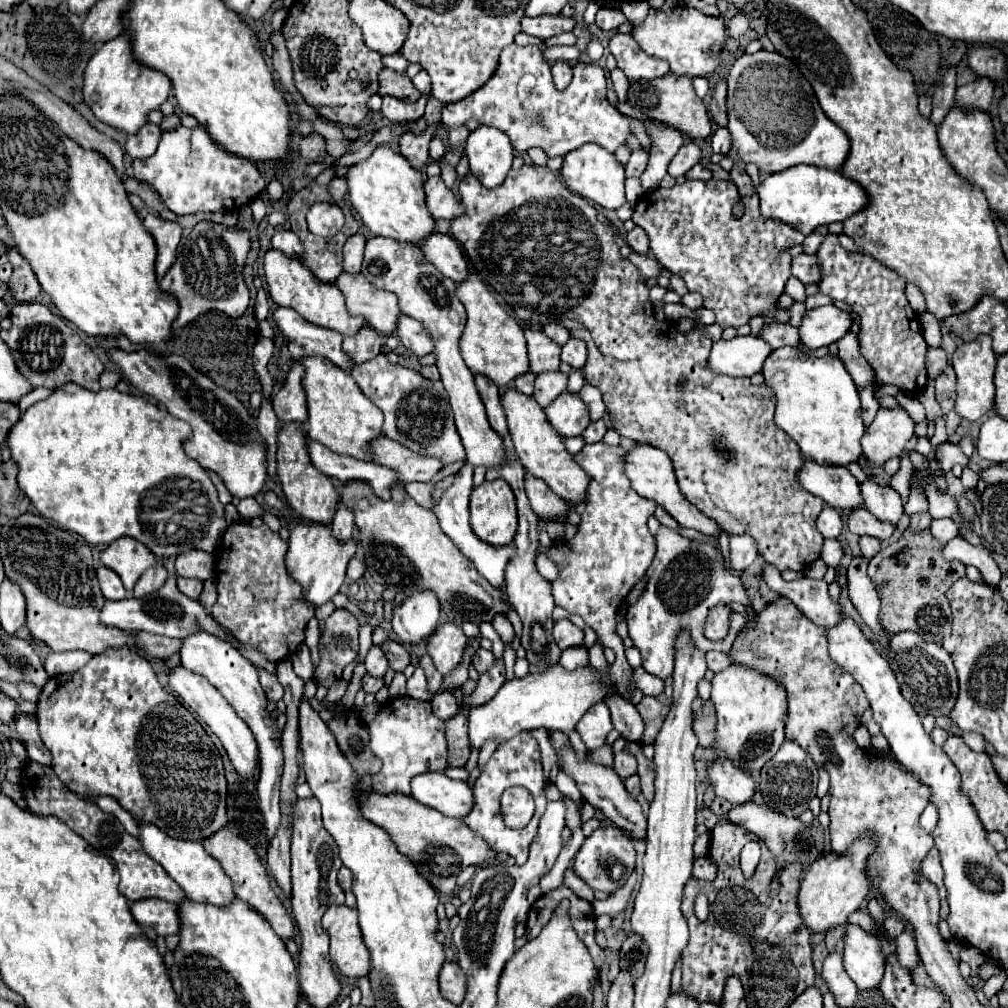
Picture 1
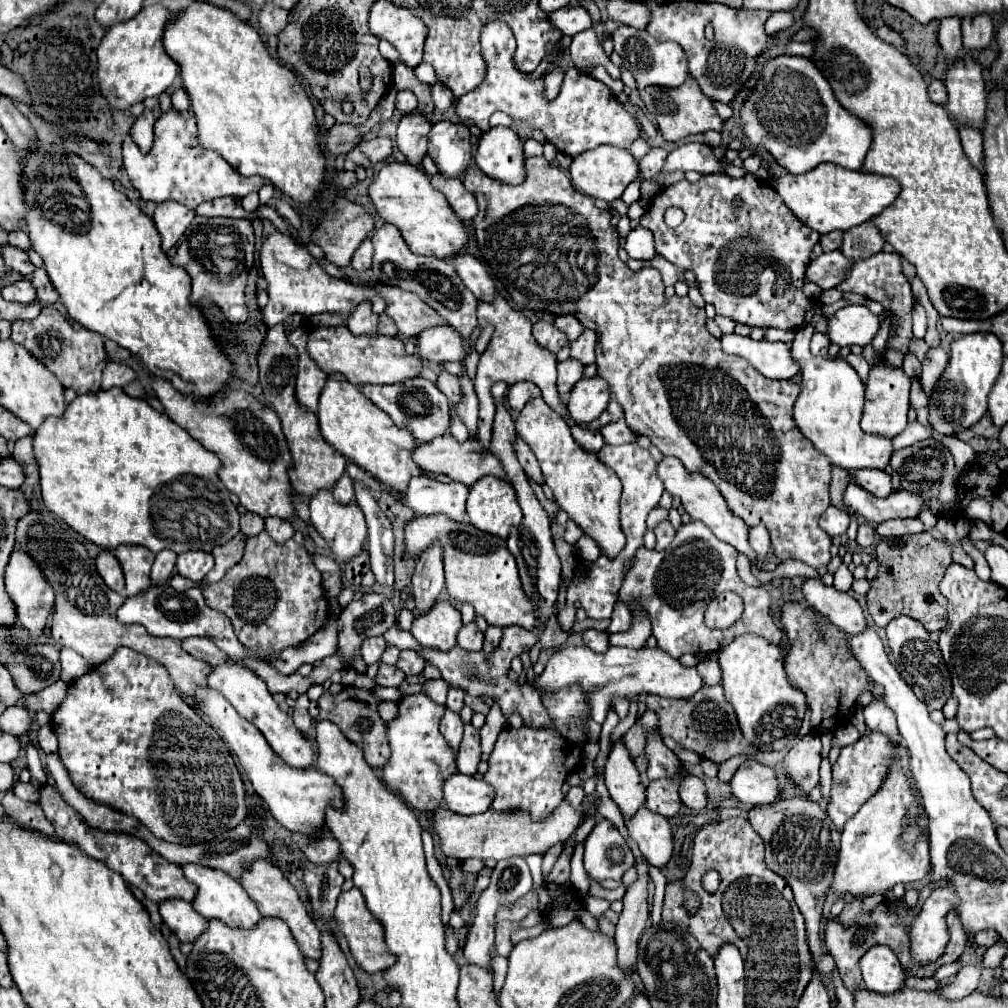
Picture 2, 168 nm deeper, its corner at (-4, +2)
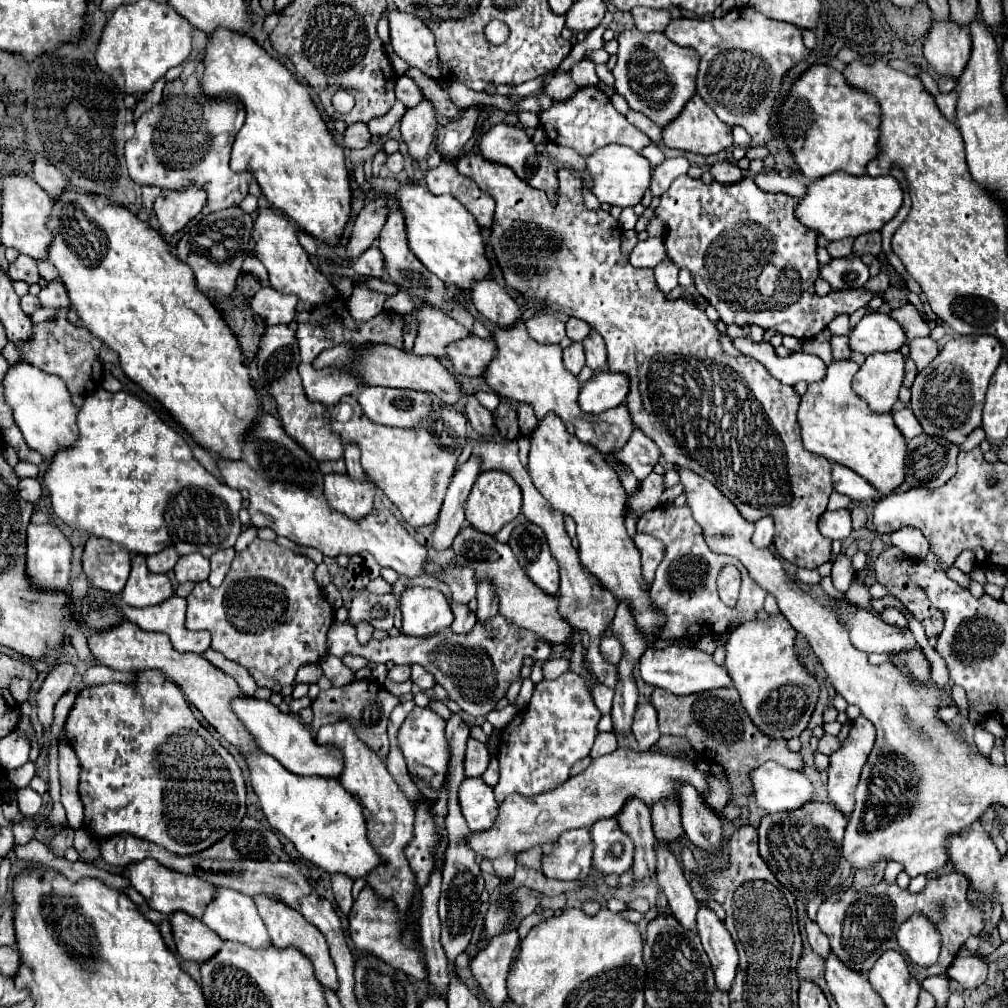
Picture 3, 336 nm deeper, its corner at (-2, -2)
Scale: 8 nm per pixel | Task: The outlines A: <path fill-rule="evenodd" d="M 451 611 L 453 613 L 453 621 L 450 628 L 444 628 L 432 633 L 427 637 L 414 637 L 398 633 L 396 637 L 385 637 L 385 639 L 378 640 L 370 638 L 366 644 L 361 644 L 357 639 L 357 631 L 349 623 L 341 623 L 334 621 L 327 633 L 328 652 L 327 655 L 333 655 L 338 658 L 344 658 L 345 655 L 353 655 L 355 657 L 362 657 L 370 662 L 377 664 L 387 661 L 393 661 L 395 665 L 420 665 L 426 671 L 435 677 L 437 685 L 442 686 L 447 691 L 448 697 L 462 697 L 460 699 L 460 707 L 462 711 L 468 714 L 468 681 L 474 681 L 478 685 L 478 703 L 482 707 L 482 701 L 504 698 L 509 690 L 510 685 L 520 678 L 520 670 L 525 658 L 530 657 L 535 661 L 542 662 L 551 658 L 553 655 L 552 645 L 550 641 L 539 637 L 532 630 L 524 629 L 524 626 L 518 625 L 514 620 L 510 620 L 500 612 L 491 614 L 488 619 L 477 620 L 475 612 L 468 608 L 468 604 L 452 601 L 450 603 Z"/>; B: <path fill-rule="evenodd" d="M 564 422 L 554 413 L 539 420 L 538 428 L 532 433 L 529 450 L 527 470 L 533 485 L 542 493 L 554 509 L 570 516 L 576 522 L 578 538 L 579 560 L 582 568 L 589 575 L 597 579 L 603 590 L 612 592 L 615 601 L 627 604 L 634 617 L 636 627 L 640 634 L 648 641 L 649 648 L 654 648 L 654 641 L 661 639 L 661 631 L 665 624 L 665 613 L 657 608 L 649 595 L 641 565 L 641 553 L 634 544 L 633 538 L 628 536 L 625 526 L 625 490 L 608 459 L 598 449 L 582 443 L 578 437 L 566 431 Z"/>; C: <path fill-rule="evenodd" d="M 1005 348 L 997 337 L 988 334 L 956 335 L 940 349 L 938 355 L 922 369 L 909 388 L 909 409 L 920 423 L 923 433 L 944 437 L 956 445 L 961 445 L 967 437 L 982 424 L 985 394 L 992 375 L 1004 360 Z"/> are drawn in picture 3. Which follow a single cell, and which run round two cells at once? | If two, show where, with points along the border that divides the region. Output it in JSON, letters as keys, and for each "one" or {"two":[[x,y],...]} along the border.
{"A":{"two":[[476,619],[469,631],[458,633],[449,628]]},"B":"one","C":"one"}

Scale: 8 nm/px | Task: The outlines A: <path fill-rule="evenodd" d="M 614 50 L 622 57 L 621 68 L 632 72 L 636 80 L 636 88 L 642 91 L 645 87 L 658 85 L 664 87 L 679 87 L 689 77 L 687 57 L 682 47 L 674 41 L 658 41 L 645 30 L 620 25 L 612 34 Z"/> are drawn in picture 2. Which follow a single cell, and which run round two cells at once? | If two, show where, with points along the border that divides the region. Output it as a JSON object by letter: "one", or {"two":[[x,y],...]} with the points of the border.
{"A":"one"}

